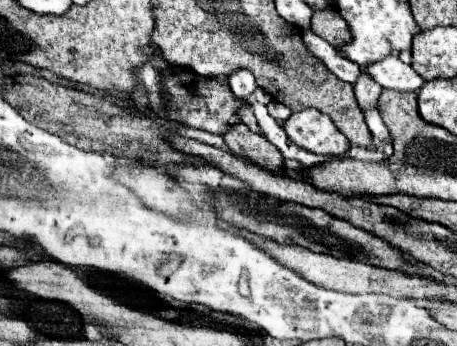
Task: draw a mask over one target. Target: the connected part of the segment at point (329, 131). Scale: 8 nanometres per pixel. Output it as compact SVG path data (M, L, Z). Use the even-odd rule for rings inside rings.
M314 108L292 114L284 122L284 130L292 142L314 154L340 156L350 148L346 136L334 126L334 122Z

